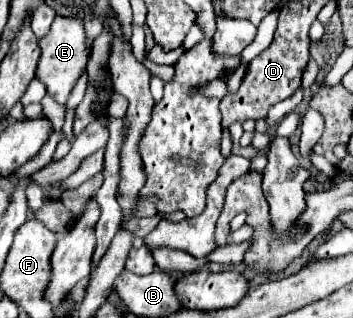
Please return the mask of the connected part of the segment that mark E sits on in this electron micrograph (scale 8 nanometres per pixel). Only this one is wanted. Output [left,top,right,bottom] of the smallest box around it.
[36,17,88,105]

